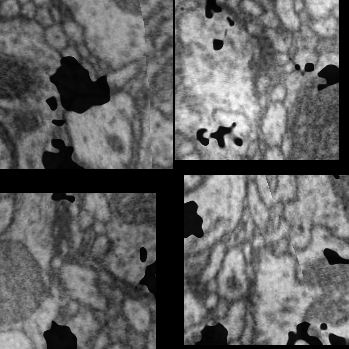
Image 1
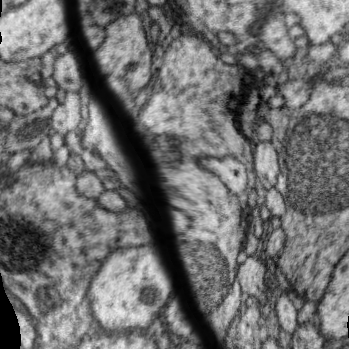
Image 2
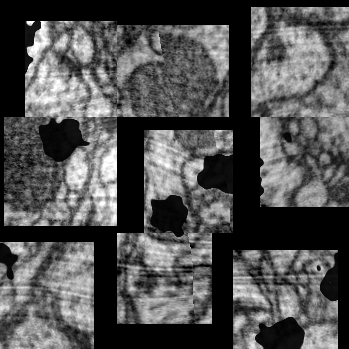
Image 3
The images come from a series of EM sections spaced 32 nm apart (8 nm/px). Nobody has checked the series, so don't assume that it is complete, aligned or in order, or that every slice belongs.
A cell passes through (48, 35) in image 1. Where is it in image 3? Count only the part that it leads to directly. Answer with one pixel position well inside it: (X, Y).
(308, 128)

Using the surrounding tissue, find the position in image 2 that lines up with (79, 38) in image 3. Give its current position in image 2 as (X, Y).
(287, 319)

